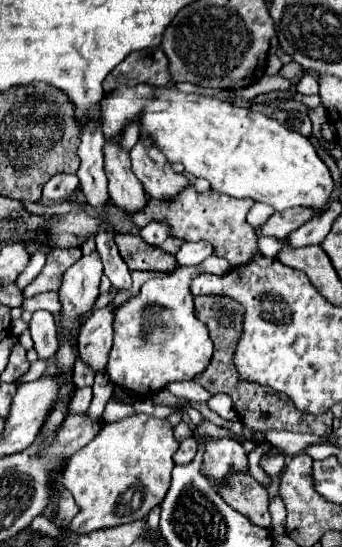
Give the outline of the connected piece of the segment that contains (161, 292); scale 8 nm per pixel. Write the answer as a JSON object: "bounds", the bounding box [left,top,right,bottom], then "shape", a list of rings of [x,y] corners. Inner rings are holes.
{"bounds":[106,255,231,396],"shape":[[[212,255],[196,266],[178,266],[172,274],[150,278],[136,298],[130,298],[116,310],[114,346],[106,364],[110,380],[130,392],[146,396],[164,390],[168,382],[192,380],[200,374],[212,358],[212,340],[208,336],[208,326],[194,314],[190,280],[196,274],[223,275],[231,269],[226,259]],[[144,314],[150,314],[150,318]],[[116,356],[120,358],[116,360]]]}

